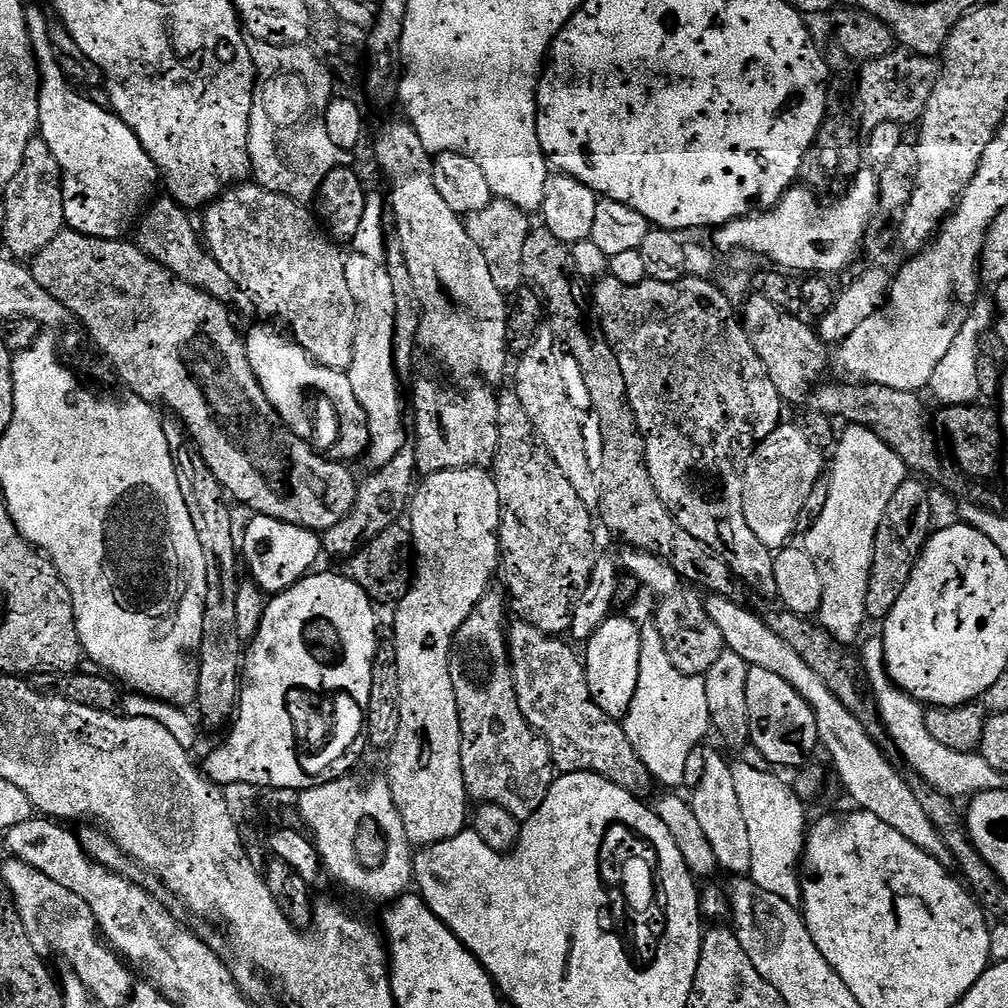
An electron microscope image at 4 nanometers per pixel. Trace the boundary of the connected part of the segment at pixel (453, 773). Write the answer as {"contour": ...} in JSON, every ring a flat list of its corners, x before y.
{"contour":[[455,468,454,470,442,470,435,472,433,476,424,476,415,485,410,501,410,531,412,534,412,547,414,549,414,571,408,586,408,592,395,605,396,608,396,636,394,643,398,654,398,694,400,695,400,709,398,710,398,734,394,738,392,747,387,749,388,773,386,779,390,786,390,792,394,794,394,804,398,806,398,813,402,816,406,834,413,845,427,846,446,842,454,838,458,833,465,831,470,820,470,797,464,785,462,774,462,742,460,741,460,719,458,718,458,706,454,698,454,678,450,678,450,658,452,657,452,643,456,637,456,631,470,618,470,614,478,606,478,602,493,587,492,575,497,575,500,562,500,499,498,498,498,486,495,475,491,471,482,468]]}

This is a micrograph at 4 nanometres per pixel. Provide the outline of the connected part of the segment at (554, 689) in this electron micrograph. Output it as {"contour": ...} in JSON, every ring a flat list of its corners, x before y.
{"contour":[[517,619,509,627,508,646,512,657,512,673,514,686,518,694,518,706,526,718,526,722,543,736,552,751,552,763,557,773,592,772,595,776,614,782,614,786,624,788,633,794,644,794,648,787,653,787,652,775,646,770,642,758,634,750,630,738,624,732,623,723,612,720,602,710,598,710,598,702,590,694,588,670,583,659,571,648,567,639,551,636,538,626,530,626,525,620]]}

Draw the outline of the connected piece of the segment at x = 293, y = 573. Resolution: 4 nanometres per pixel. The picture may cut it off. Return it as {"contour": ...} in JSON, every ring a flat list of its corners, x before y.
{"contour":[[253,515,251,519,252,521,245,528,242,528,242,560,246,565,246,572,248,568,247,575,256,581,257,586,263,592,266,594,284,592,315,569,312,567,315,566,316,559,322,556,322,540,317,533,311,532,309,528,287,524,278,518,270,518,269,516]]}

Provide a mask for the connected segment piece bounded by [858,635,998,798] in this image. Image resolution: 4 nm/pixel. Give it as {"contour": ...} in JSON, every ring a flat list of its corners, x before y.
{"contour":[[879,635,872,636,868,641,863,641,864,649,858,652,860,665,864,667,864,678,868,681,868,691,876,701,876,710,879,723,883,724,887,739,896,743,898,751,904,755,906,763,912,767,915,775,921,776,926,783,944,796,953,798,971,798,978,792,989,792,997,787,997,772,976,752,959,752,958,750,946,750,926,730,924,721,925,705,921,704,910,694,906,694,898,688,890,678,886,666,886,654,884,642]]}

